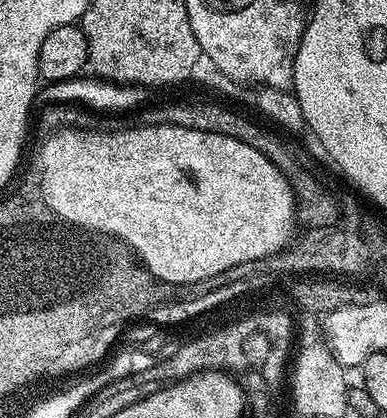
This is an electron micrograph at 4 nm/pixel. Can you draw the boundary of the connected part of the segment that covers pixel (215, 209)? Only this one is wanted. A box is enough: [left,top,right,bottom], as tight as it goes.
[40,122,296,286]

